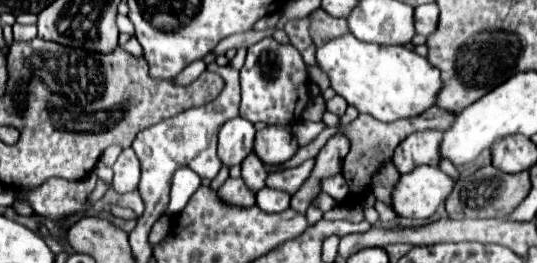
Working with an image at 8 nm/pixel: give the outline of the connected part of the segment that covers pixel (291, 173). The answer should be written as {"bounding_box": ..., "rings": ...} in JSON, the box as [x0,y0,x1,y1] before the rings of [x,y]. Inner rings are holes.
{"bounding_box":[266,160,314,194],"rings":[[[306,160],[296,168],[288,168],[288,170],[282,170],[282,172],[268,174],[266,186],[276,188],[276,190],[284,190],[288,194],[296,194],[302,188],[302,184],[310,178],[312,166],[314,166],[314,160]]]}

